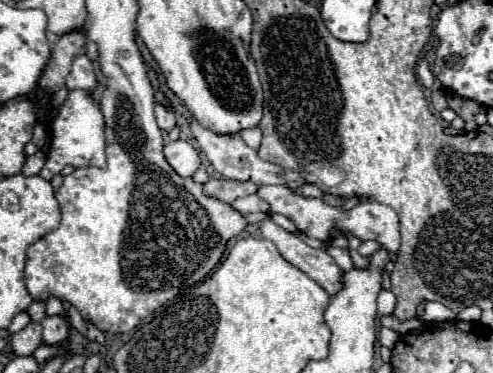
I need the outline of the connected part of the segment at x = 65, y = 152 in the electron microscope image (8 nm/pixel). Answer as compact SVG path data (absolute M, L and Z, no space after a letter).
M71 91L63 107L59 109L59 115L51 123L51 151L47 155L47 161L39 175L43 179L51 179L53 175L59 175L65 165L73 167L105 167L105 121L99 105L93 97L89 97L85 91Z

